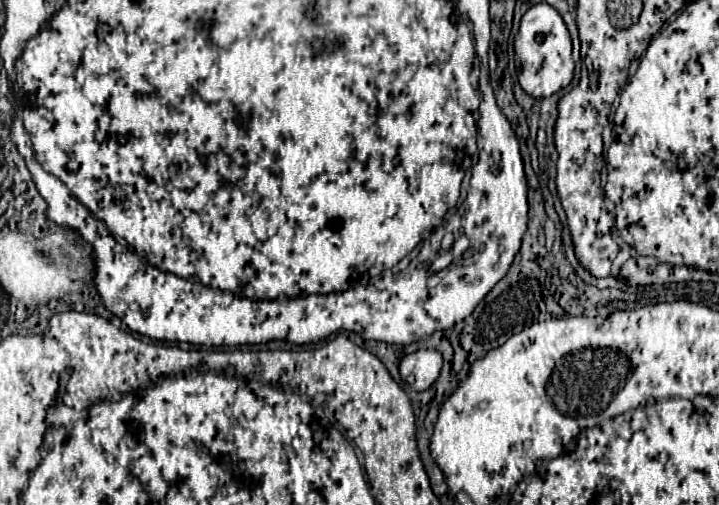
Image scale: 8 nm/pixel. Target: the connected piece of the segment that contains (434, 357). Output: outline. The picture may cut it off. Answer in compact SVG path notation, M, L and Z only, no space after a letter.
M419 349L401 359L399 373L403 383L415 391L425 391L439 377L443 357L437 349Z

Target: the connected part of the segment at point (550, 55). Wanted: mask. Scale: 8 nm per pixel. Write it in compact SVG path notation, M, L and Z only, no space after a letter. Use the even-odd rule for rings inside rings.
M539 3L523 15L519 33L515 37L515 53L521 61L519 83L521 83L523 91L529 93L531 97L537 97L537 99L551 97L553 93L567 87L573 79L575 63L571 57L569 31L567 31L561 15L547 3Z

